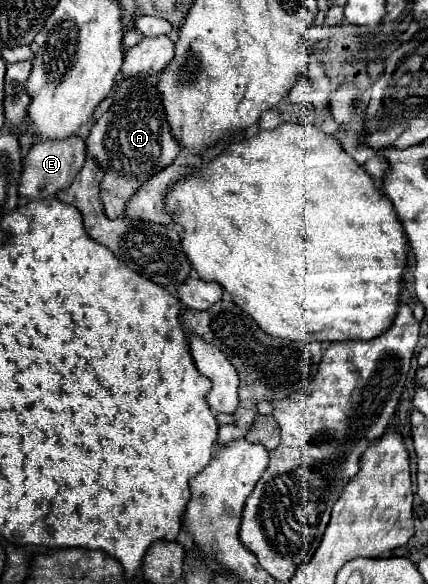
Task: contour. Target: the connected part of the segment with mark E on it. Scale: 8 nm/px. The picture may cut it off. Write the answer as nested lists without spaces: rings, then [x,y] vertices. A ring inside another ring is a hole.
[[[68,137],[68,141],[38,141],[30,149],[20,179],[20,195],[28,199],[54,197],[56,191],[66,189],[80,173],[86,159],[86,143],[82,137]]]

